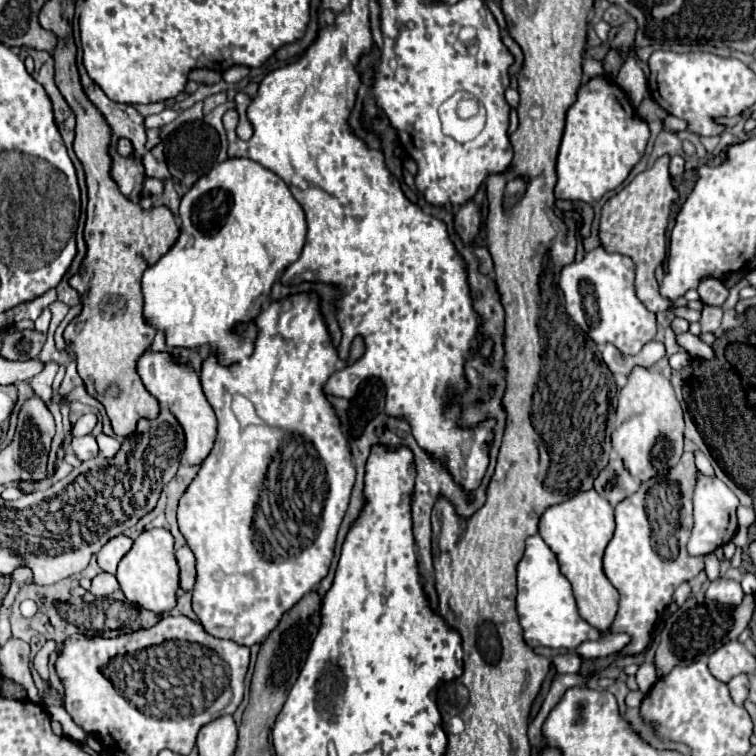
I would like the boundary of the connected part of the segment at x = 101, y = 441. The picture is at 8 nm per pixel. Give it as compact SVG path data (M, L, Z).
M98 434L96 442L98 442L98 448L100 448L100 454L106 456L106 458L114 458L114 454L118 454L118 450L120 450L120 440L116 436Z

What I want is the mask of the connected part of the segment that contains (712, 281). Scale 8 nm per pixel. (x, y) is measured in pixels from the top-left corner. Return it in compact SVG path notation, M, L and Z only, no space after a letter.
M704 278L698 286L700 300L708 306L722 306L728 298L728 288L716 278Z

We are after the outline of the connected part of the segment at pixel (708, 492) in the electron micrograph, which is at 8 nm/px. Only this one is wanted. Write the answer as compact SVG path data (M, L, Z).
M698 472L696 484L694 484L694 494L692 494L692 504L694 504L694 528L688 540L688 552L690 556L700 556L700 554L710 554L722 544L730 542L738 530L738 498L736 494L716 476L706 476Z

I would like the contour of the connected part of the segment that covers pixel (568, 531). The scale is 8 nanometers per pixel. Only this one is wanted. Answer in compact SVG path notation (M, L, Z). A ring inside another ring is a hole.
M596 490L580 492L566 502L550 506L540 518L540 536L554 550L562 574L570 580L574 588L574 596L578 602L580 616L598 628L603 636L598 642L584 642L576 652L582 658L600 658L620 652L622 646L630 642L626 633L613 633L610 624L618 610L618 590L608 582L602 572L602 554L606 544L614 534L614 508Z

